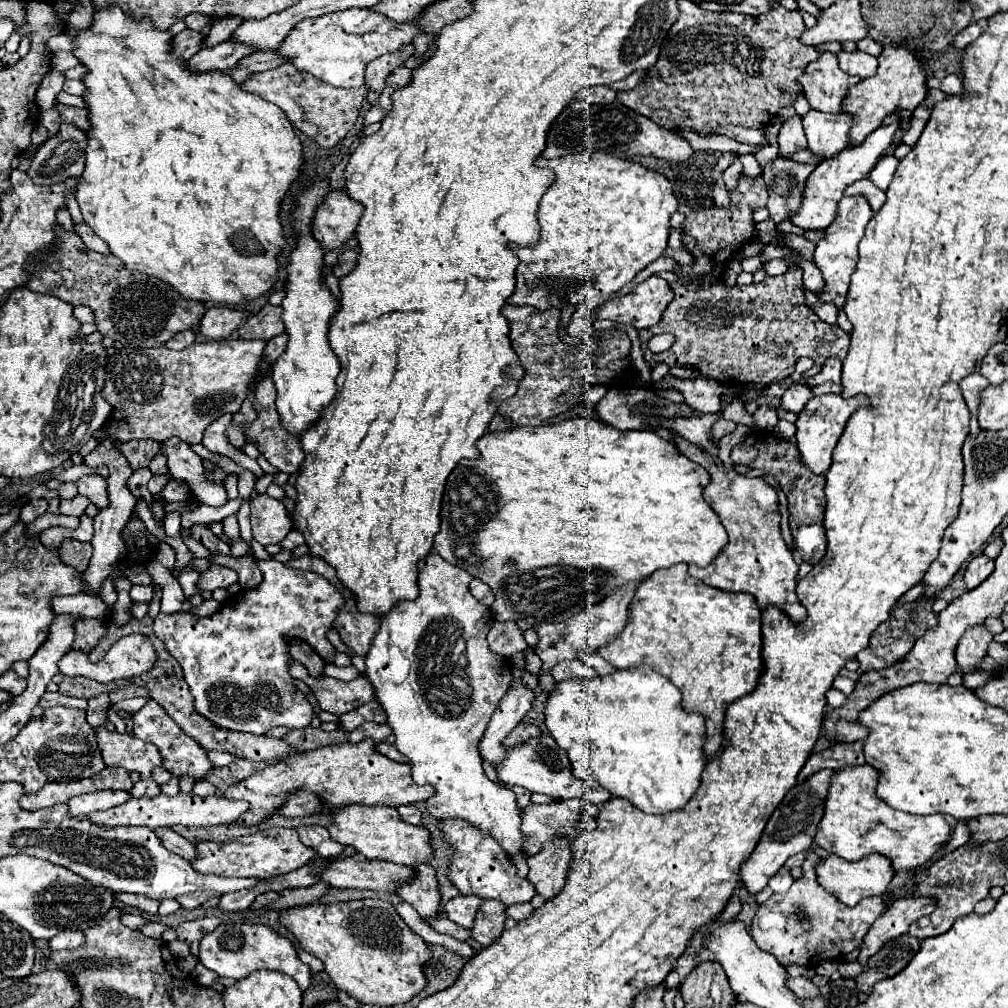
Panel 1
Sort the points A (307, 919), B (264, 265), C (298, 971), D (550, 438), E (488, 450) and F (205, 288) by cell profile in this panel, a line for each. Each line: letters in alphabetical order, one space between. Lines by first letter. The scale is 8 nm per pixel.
A
B F
C
D E

